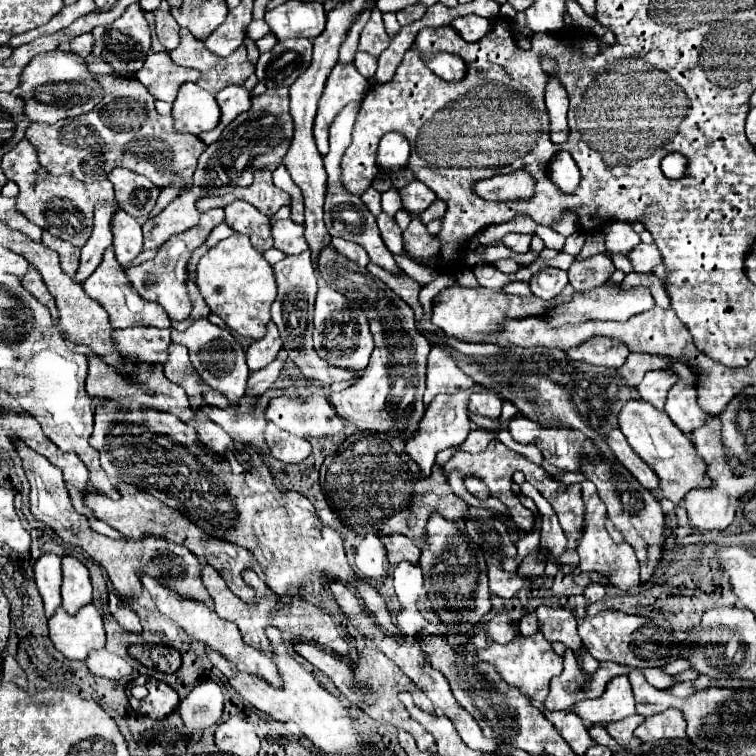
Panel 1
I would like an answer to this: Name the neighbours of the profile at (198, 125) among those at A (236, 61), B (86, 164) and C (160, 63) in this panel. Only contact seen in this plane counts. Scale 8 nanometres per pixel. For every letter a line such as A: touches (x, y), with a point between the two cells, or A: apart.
A: touches (205, 89)
B: touches (178, 132)
C: touches (179, 88)

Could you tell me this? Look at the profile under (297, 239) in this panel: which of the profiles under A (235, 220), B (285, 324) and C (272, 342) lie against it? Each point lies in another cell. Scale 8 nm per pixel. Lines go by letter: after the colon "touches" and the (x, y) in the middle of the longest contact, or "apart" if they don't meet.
A: touches (272, 236)
B: touches (297, 253)
C: apart

